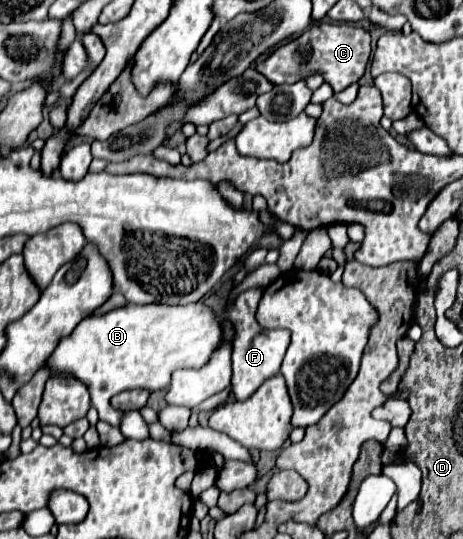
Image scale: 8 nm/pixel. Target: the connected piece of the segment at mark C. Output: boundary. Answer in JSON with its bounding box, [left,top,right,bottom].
[256,22,370,94]

